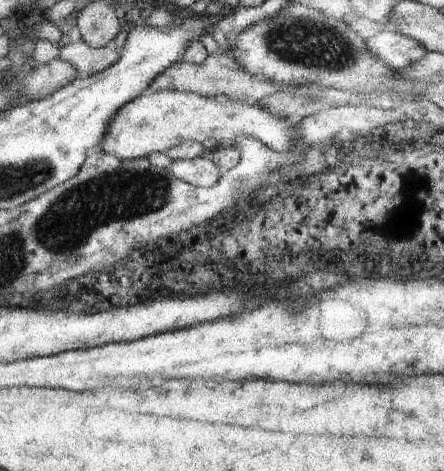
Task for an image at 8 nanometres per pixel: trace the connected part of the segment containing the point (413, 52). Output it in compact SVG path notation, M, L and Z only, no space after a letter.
M380 33L372 39L366 39L368 51L376 53L376 59L382 60L393 70L401 70L424 57L427 49L412 38L396 33Z

